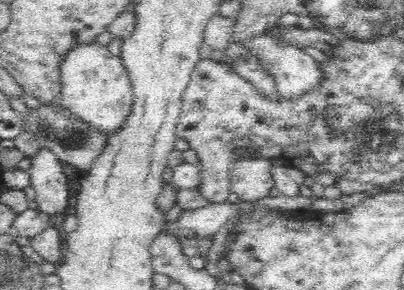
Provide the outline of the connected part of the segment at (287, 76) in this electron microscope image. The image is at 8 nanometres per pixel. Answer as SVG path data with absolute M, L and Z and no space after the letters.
M262 33L246 39L243 46L251 52L252 57L257 58L261 68L273 76L276 90L286 99L297 99L314 87L326 82L324 73L320 69L320 63L312 56L304 53L302 49L298 49L294 45L282 43L276 37L270 37L268 33Z

